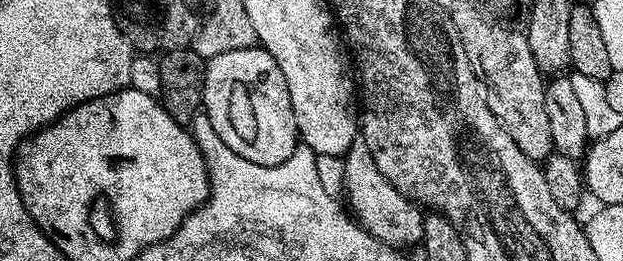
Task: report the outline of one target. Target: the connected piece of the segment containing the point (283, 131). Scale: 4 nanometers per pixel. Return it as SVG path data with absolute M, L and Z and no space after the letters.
M260 46L227 50L207 60L203 112L209 115L208 124L215 126L215 134L235 154L247 158L247 162L259 162L259 166L287 162L299 143L287 78L283 78L283 70L279 70L275 58Z

